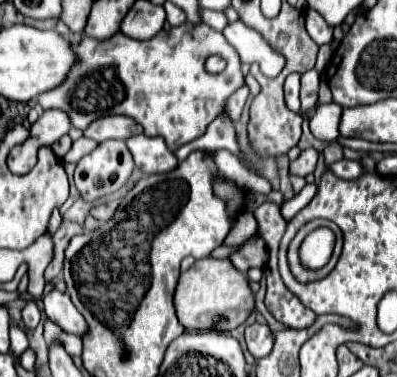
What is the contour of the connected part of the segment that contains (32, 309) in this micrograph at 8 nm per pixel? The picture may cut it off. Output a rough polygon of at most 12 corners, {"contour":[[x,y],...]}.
{"contour":[[27,300],[23,322],[27,329],[37,327],[41,314],[35,300]]}

